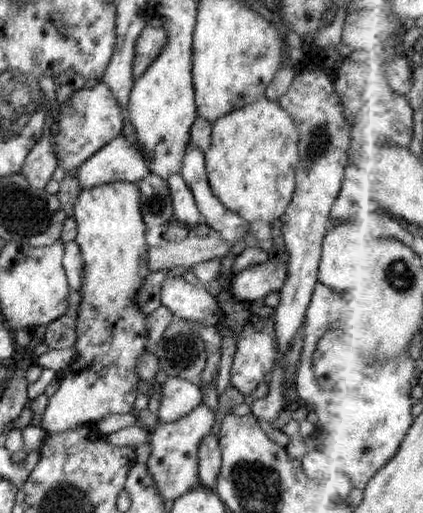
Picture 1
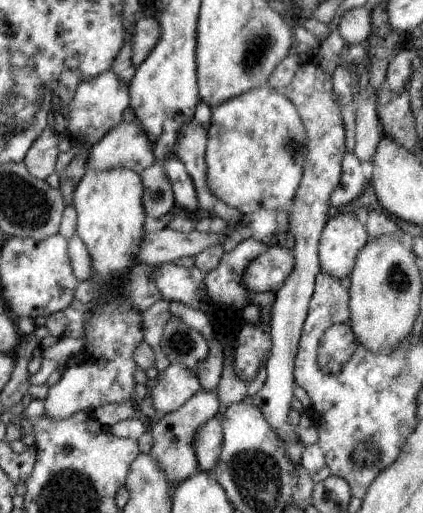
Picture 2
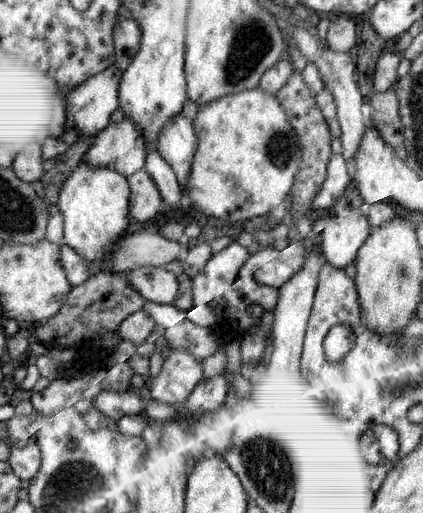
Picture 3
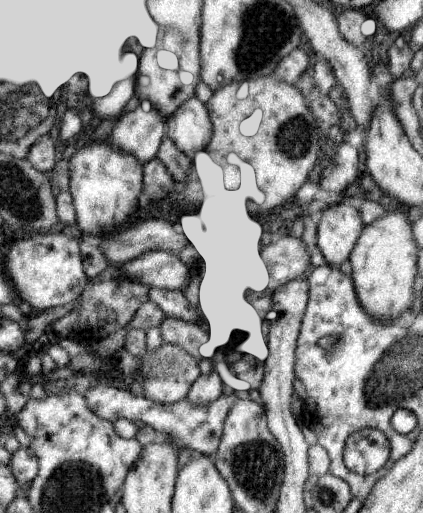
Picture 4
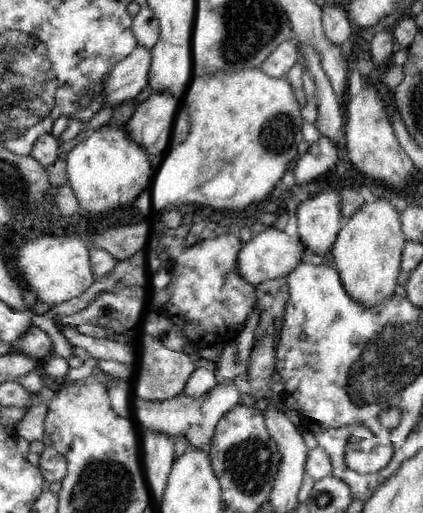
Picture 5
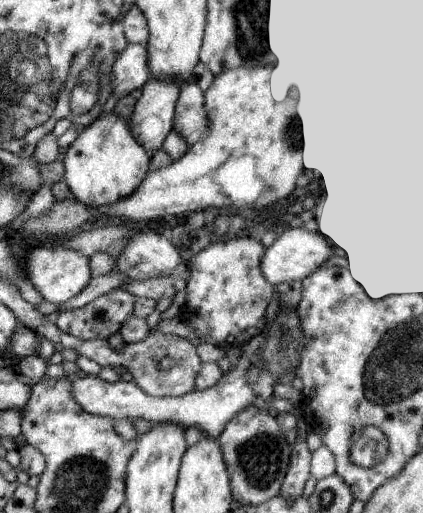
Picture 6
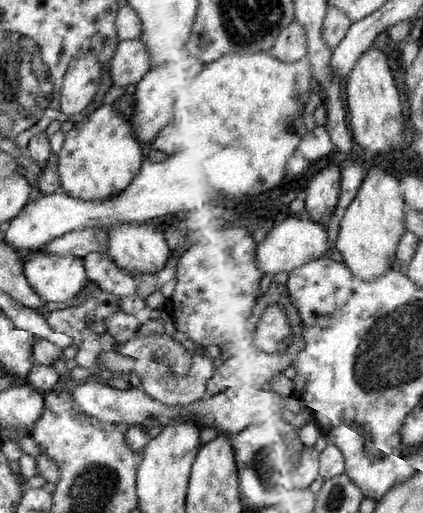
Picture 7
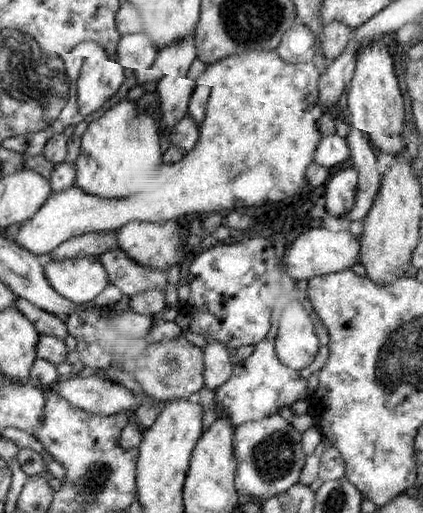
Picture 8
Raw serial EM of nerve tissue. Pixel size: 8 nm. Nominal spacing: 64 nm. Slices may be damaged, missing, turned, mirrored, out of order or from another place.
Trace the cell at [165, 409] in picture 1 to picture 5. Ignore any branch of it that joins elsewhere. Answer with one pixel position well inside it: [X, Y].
[157, 370]

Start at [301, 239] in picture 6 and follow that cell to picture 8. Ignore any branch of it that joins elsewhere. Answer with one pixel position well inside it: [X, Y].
[316, 252]

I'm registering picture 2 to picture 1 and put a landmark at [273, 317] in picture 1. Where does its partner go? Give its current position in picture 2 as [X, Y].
[274, 311]

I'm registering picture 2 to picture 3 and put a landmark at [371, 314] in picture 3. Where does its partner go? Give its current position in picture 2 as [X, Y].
[366, 318]

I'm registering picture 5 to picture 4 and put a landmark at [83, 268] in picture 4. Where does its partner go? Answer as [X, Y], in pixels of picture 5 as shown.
[87, 267]

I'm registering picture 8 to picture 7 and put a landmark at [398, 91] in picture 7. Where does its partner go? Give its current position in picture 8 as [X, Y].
[401, 97]

